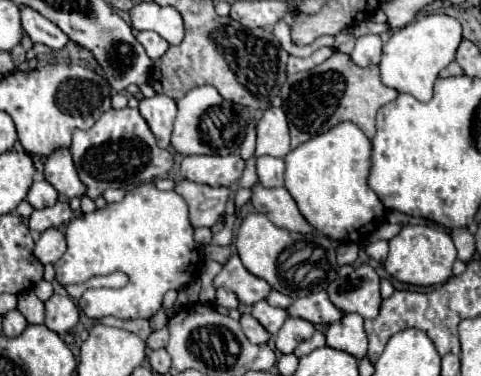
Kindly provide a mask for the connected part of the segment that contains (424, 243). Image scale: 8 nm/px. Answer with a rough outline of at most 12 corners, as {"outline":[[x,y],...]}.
{"outline":[[407,225],[389,241],[385,271],[433,287],[453,275],[447,231]]}

